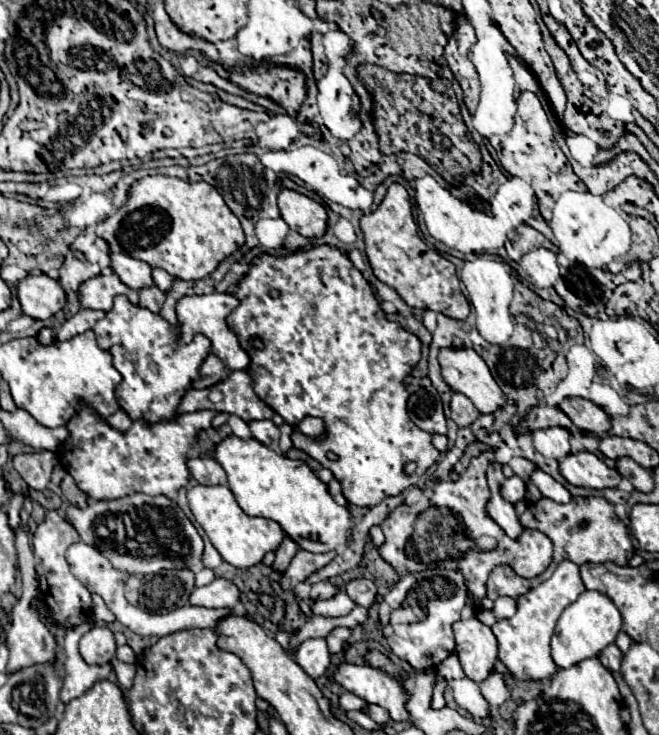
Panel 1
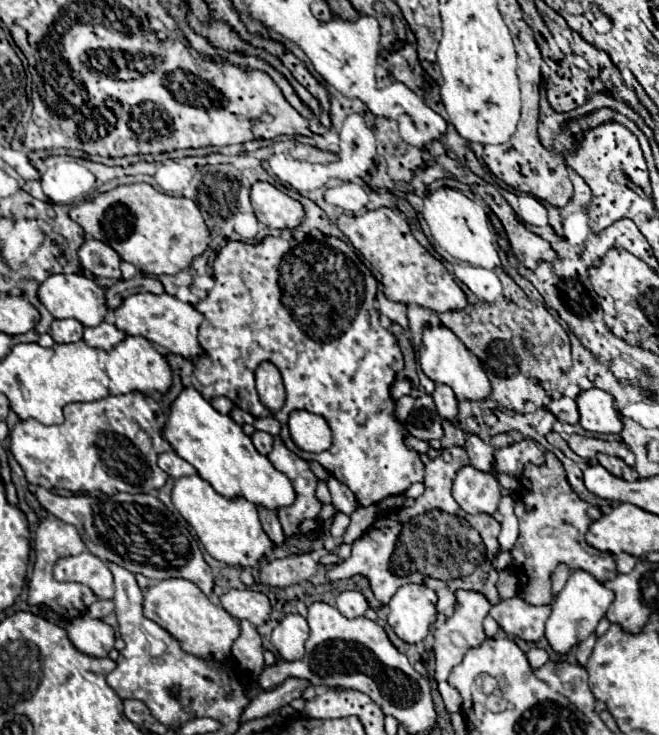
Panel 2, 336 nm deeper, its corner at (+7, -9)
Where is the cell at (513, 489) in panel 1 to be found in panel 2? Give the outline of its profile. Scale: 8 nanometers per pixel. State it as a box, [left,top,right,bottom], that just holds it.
[453,464,501,514]

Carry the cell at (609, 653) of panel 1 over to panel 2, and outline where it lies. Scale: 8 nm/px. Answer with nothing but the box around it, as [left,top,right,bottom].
[575,634,597,666]

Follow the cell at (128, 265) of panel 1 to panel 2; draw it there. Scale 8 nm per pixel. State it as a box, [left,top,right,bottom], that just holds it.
[77,236,121,280]

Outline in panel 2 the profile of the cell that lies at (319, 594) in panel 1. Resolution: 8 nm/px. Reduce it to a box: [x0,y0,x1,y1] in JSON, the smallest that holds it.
[271,614,309,660]

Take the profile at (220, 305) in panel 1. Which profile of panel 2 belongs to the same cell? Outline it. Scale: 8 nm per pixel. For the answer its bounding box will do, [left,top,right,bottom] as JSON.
[113,292,203,360]

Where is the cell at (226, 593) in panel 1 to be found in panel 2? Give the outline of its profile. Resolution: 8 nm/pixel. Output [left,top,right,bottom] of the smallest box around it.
[221,590,271,626]

